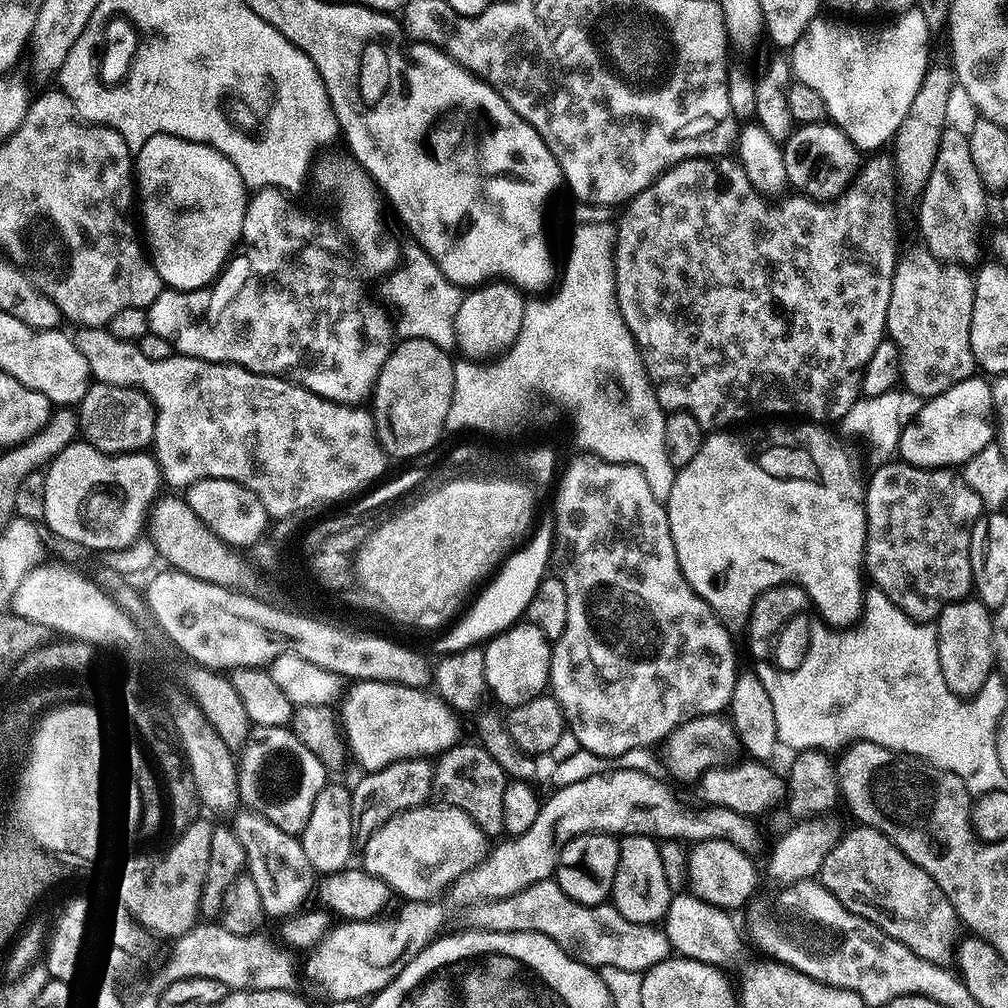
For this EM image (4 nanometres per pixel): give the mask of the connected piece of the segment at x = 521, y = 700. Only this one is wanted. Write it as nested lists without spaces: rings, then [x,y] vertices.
[[[517,622],[488,640],[483,649],[486,658],[487,691],[496,695],[497,705],[505,704],[505,709],[511,710],[530,702],[536,696],[545,695],[550,684],[548,675],[552,665],[552,644],[546,634],[538,630],[538,626]]]

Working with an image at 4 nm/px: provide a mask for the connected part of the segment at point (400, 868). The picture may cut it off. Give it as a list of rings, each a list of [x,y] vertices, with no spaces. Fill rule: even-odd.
[[[432,802],[427,806],[399,812],[378,830],[374,830],[372,837],[363,841],[362,847],[364,847],[364,861],[362,861],[364,871],[386,882],[397,897],[404,896],[402,898],[405,901],[435,901],[440,896],[438,895],[440,891],[443,893],[448,890],[460,875],[466,874],[489,855],[490,840],[462,810],[447,807],[440,802]]]

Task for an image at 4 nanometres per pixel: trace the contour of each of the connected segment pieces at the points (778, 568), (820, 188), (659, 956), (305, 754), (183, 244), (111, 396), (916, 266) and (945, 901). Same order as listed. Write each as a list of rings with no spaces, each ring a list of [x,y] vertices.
[[[800,422],[797,428],[772,428],[764,436],[764,457],[756,456],[756,448],[748,440],[743,440],[742,437],[736,433],[736,430],[721,430],[705,435],[702,442],[702,450],[698,450],[698,454],[694,454],[694,459],[691,462],[686,462],[686,466],[678,469],[676,477],[674,478],[674,486],[670,486],[670,498],[666,502],[668,510],[668,521],[670,522],[670,534],[674,538],[674,550],[678,554],[678,566],[682,570],[682,574],[686,578],[686,582],[692,589],[703,598],[704,601],[710,606],[710,610],[714,610],[714,614],[726,625],[728,631],[736,634],[738,630],[747,629],[748,619],[750,618],[750,610],[754,606],[754,602],[758,598],[758,594],[762,594],[766,590],[770,590],[779,584],[796,584],[808,596],[811,607],[817,608],[819,619],[823,620],[829,628],[833,630],[848,630],[853,627],[860,619],[860,613],[864,611],[864,593],[866,591],[866,569],[864,566],[864,543],[866,542],[866,510],[864,509],[864,490],[866,487],[865,481],[860,480],[860,476],[856,473],[856,464],[852,461],[850,453],[844,449],[844,444],[836,436],[831,436],[828,432],[816,432],[812,436],[813,425],[808,422]]]
[[[831,122],[802,124],[793,127],[788,139],[783,141],[784,161],[788,184],[797,193],[818,200],[830,200],[840,195],[852,181],[858,167],[858,150],[849,142],[842,129]]]
[[[552,878],[536,880],[513,896],[483,903],[479,905],[478,912],[481,929],[546,934],[546,938],[558,942],[566,954],[597,970],[618,966],[618,970],[634,970],[643,974],[658,962],[669,959],[674,952],[663,927],[630,922],[608,902],[594,905],[574,902],[574,898],[567,896],[562,886],[558,886]]]
[[[291,727],[265,728],[260,741],[249,743],[243,749],[238,766],[240,777],[239,799],[255,812],[260,812],[278,830],[286,830],[299,837],[310,822],[310,810],[314,810],[314,798],[318,798],[330,772],[323,763],[299,740]]]
[[[158,134],[135,153],[134,184],[138,189],[138,212],[140,208],[140,216],[144,219],[142,236],[161,285],[177,288],[180,292],[209,287],[237,251],[241,243],[242,222],[248,209],[250,192],[245,188],[242,174],[238,174],[234,162],[209,144]]]
[[[89,383],[86,394],[80,399],[78,415],[83,443],[102,450],[108,456],[117,456],[123,452],[143,452],[153,447],[156,407],[139,388]]]
[[[927,247],[912,248],[901,255],[890,286],[890,304],[886,310],[886,336],[896,345],[900,356],[899,383],[909,393],[931,398],[950,390],[956,383],[974,375],[978,365],[970,346],[970,322],[974,310],[974,276],[965,265],[940,260]]]
[[[863,826],[852,827],[856,828],[850,829],[828,849],[818,875],[819,883],[830,890],[846,910],[866,918],[887,936],[914,950],[918,958],[951,965],[958,943],[958,921],[950,898],[938,890],[938,882],[934,882],[922,866],[910,862],[910,858],[906,858],[906,854],[902,854],[902,850],[881,832]]]

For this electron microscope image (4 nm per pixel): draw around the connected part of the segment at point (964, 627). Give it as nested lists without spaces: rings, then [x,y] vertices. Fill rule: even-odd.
[[[974,596],[948,603],[937,616],[934,627],[938,642],[939,669],[946,686],[962,697],[977,693],[984,682],[991,677],[994,668],[992,654],[991,611]]]

